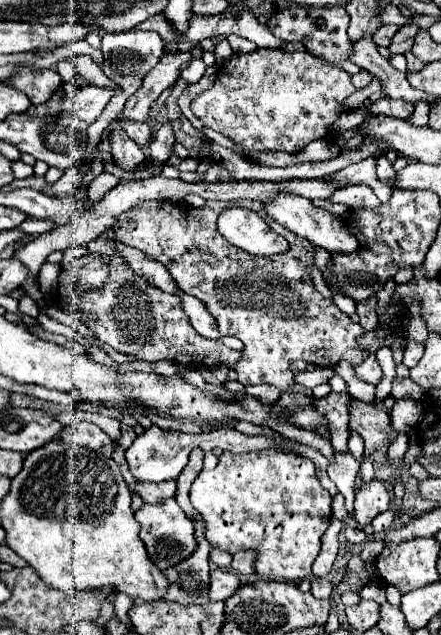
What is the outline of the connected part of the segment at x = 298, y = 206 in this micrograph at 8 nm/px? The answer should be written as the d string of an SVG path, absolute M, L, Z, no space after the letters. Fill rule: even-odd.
M282 195L282 197L276 197L274 201L266 203L264 207L266 207L266 213L272 219L276 219L280 225L284 225L288 231L292 231L298 237L308 239L310 243L314 243L316 247L326 249L328 253L342 253L344 255L344 253L354 253L360 247L358 239L348 231L342 217L336 217L330 211L314 207L312 201L306 201L304 197L286 197L286 195Z

